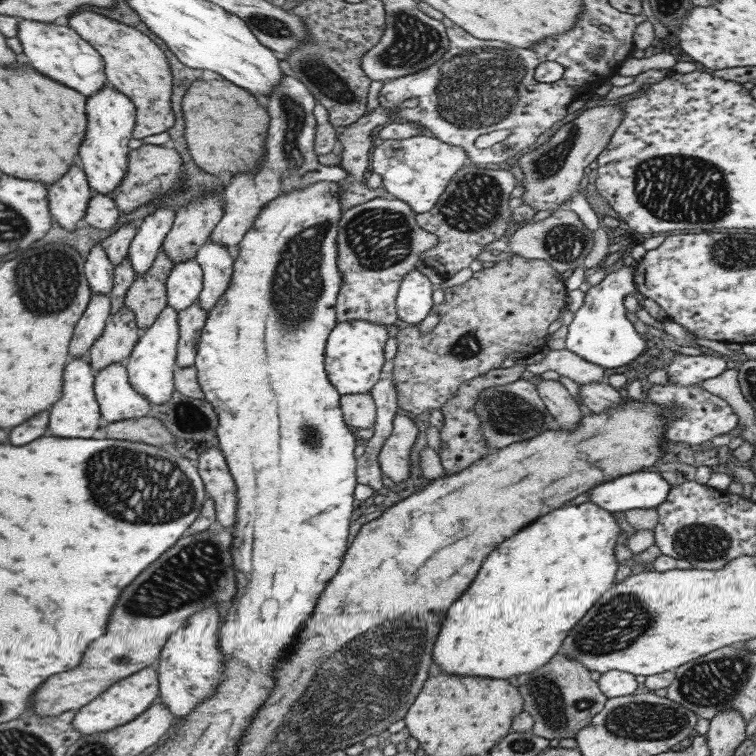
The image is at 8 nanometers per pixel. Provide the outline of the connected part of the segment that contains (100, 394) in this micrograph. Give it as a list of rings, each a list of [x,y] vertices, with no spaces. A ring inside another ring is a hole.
[[[123,362],[101,368],[94,374],[92,387],[103,423],[139,418],[148,414],[151,404],[141,394],[137,394],[137,390],[133,390]]]

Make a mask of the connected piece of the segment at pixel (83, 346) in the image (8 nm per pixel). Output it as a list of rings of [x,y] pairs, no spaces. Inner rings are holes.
[[[91,295],[89,298],[89,302],[83,310],[83,314],[79,317],[79,322],[77,322],[77,326],[73,328],[71,340],[69,340],[69,358],[86,358],[89,352],[89,348],[91,348],[91,344],[101,336],[101,332],[103,332],[103,328],[105,326],[106,320],[110,315],[110,300],[109,297],[105,296],[94,296]]]

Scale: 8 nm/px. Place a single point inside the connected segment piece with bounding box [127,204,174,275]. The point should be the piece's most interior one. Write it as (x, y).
(150, 232)

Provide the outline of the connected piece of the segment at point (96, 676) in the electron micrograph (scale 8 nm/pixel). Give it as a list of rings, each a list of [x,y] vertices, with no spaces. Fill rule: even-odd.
[[[205,529],[179,537],[169,550],[165,550],[121,592],[109,616],[105,636],[89,644],[80,666],[49,676],[33,694],[35,714],[54,717],[71,709],[81,709],[113,682],[119,682],[147,666],[156,666],[169,634],[183,628],[191,614],[215,604],[222,617],[237,592],[231,548],[231,533],[223,530],[216,535]]]

